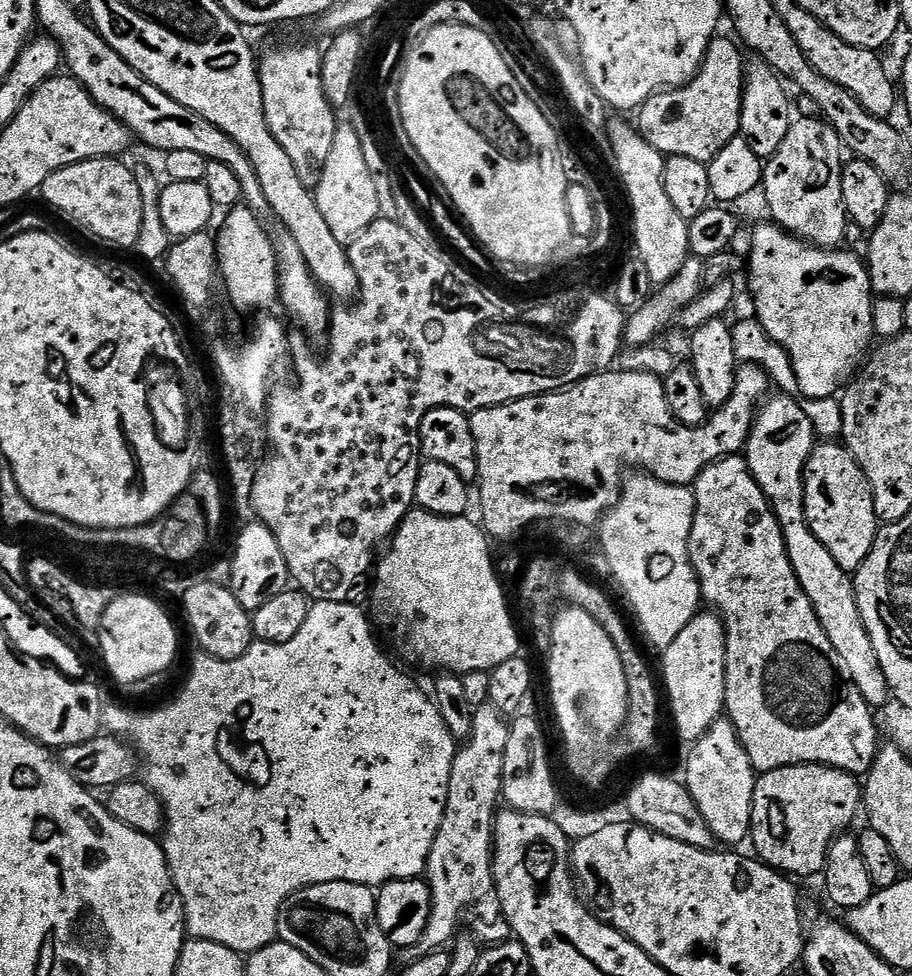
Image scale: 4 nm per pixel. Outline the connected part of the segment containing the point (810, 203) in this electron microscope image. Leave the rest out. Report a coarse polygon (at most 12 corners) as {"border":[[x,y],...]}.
{"border":[[793,119],[767,157],[771,219],[843,245],[846,152],[832,125]]}

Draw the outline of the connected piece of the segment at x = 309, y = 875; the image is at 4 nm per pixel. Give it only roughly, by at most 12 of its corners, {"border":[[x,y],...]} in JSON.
{"border":[[356,602],[107,713],[191,939],[425,875],[458,741]]}

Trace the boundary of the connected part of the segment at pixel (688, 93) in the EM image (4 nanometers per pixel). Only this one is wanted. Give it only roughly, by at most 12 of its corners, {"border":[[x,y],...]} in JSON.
{"border":[[713,39],[683,88],[638,109],[665,157],[709,165],[741,135],[746,59]]}

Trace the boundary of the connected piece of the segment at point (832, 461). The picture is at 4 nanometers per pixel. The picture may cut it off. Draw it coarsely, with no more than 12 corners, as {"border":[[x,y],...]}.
{"border":[[843,443],[804,468],[804,513],[844,572],[876,541],[872,487]]}

